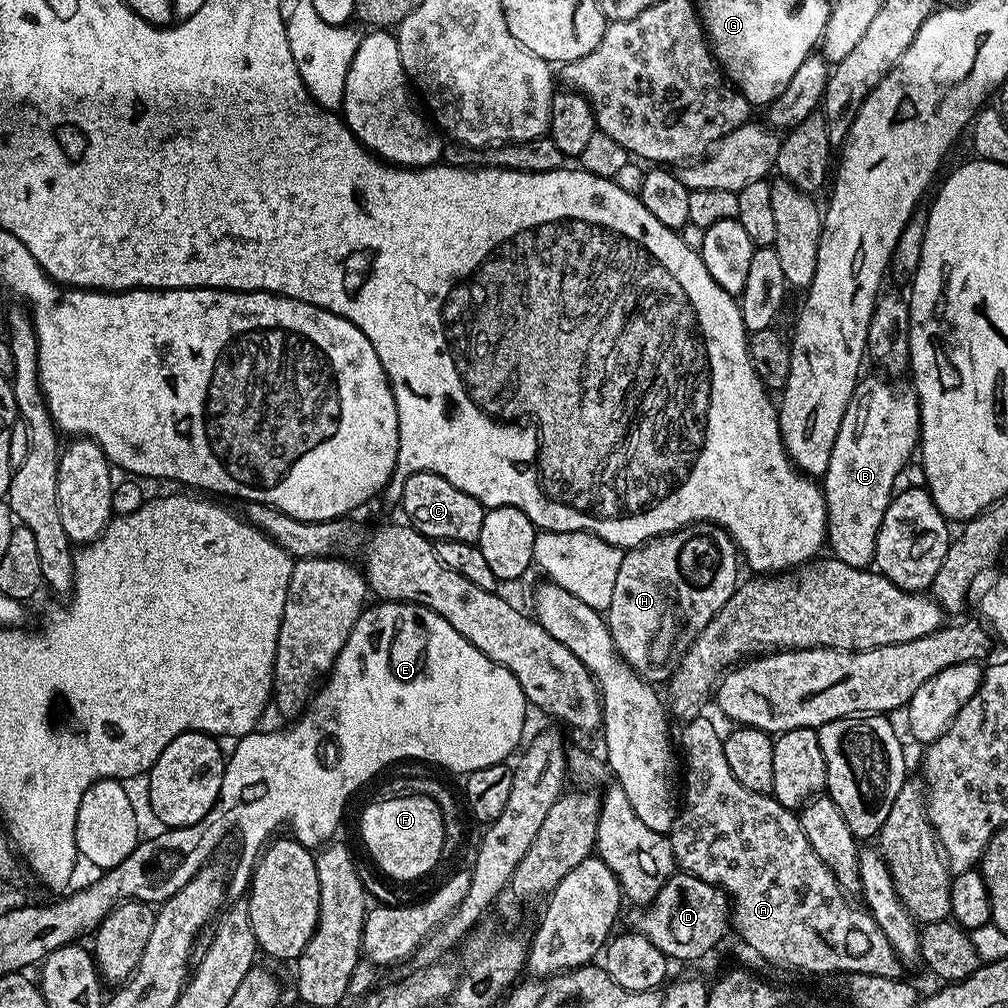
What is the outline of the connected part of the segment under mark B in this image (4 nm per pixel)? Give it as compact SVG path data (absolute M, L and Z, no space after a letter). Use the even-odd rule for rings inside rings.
M880 374L875 375L865 375L856 381L856 389L840 423L838 438L834 438L834 450L830 450L830 466L826 466L822 477L824 501L828 511L827 547L832 547L831 555L835 559L855 568L868 568L875 561L878 530L897 487L896 479L907 466L908 459L911 456L913 459L920 442L920 404L916 400L915 388L907 383L895 388L891 379Z

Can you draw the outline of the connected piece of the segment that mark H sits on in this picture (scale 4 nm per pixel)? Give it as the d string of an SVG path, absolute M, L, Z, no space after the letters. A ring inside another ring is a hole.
M707 522L688 524L677 532L656 536L637 548L627 549L614 582L610 606L606 609L608 629L620 658L646 681L667 681L710 618L714 618L736 593L736 560L738 564L738 549L726 529Z

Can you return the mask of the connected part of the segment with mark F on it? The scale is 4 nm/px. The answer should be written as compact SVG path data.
M388 794L385 800L376 800L364 808L360 816L360 836L372 855L372 860L392 880L416 880L424 876L440 860L444 852L444 816L438 806L425 796L397 796Z

